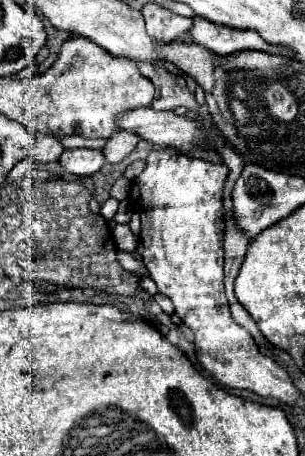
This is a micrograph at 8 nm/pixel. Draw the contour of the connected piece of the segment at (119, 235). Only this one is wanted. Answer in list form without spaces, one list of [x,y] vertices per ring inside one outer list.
[[[116,225],[114,231],[112,231],[114,239],[116,239],[116,247],[120,251],[126,251],[126,253],[134,253],[138,249],[138,239],[136,235],[130,231],[128,225]]]

